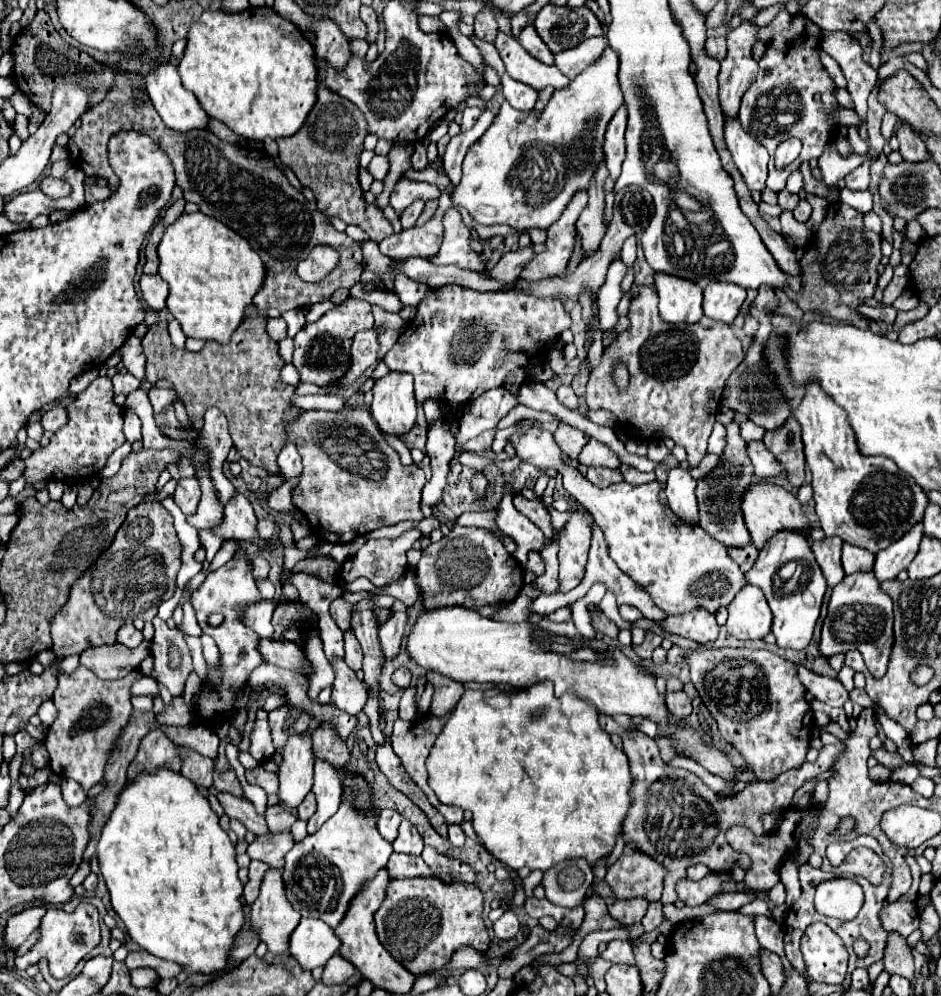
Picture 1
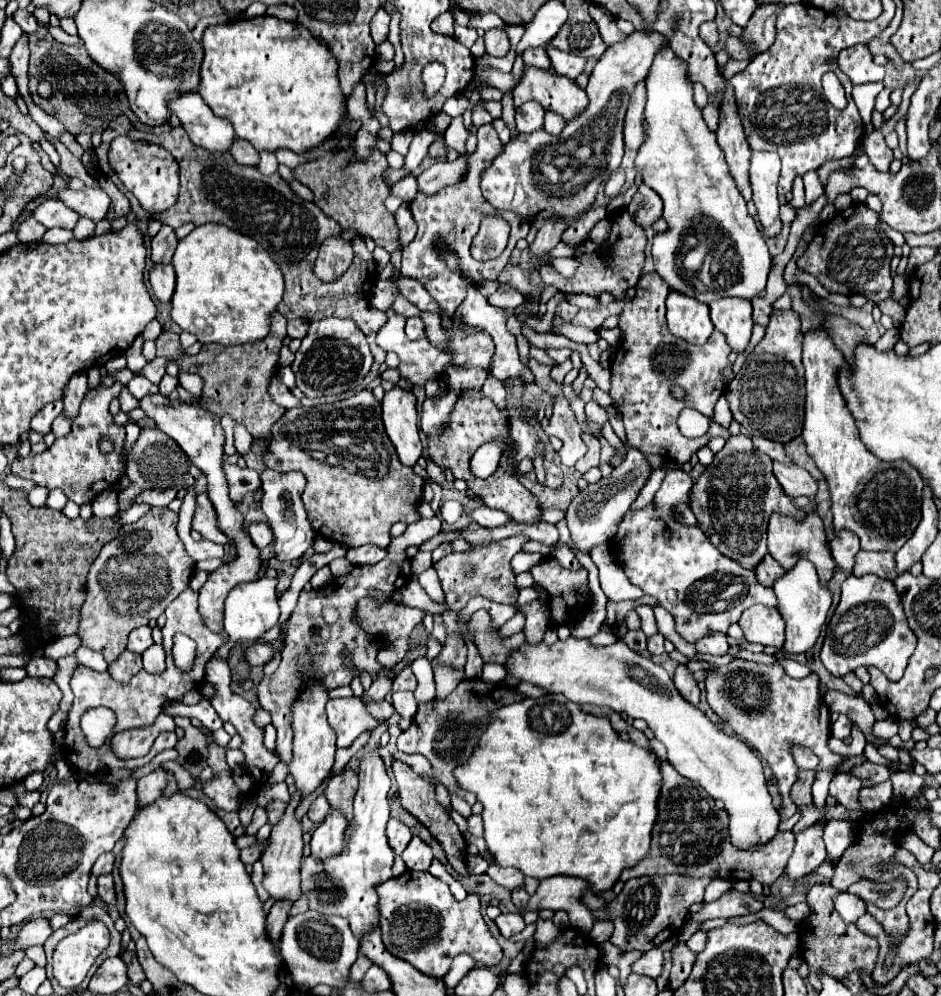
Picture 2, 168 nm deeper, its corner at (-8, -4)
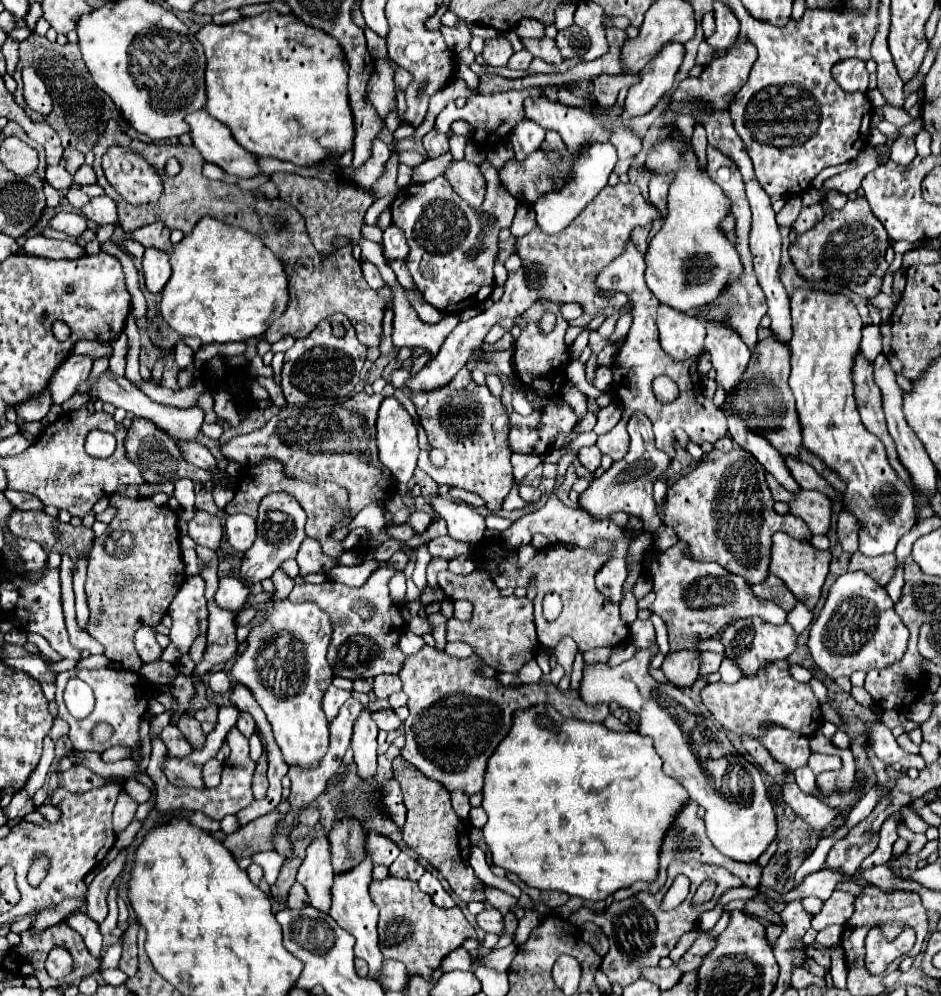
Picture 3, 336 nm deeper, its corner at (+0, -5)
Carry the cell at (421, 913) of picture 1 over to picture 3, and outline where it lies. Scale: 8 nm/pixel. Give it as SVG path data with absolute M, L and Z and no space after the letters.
M400 878L372 880L370 898L380 908L378 934L384 958L404 962L408 972L424 980L430 980L432 972L440 966L446 954L462 946L466 938L476 938L474 926L464 918L458 906L448 910L438 908L432 902L432 898L420 892L418 884L412 880L400 880Z

